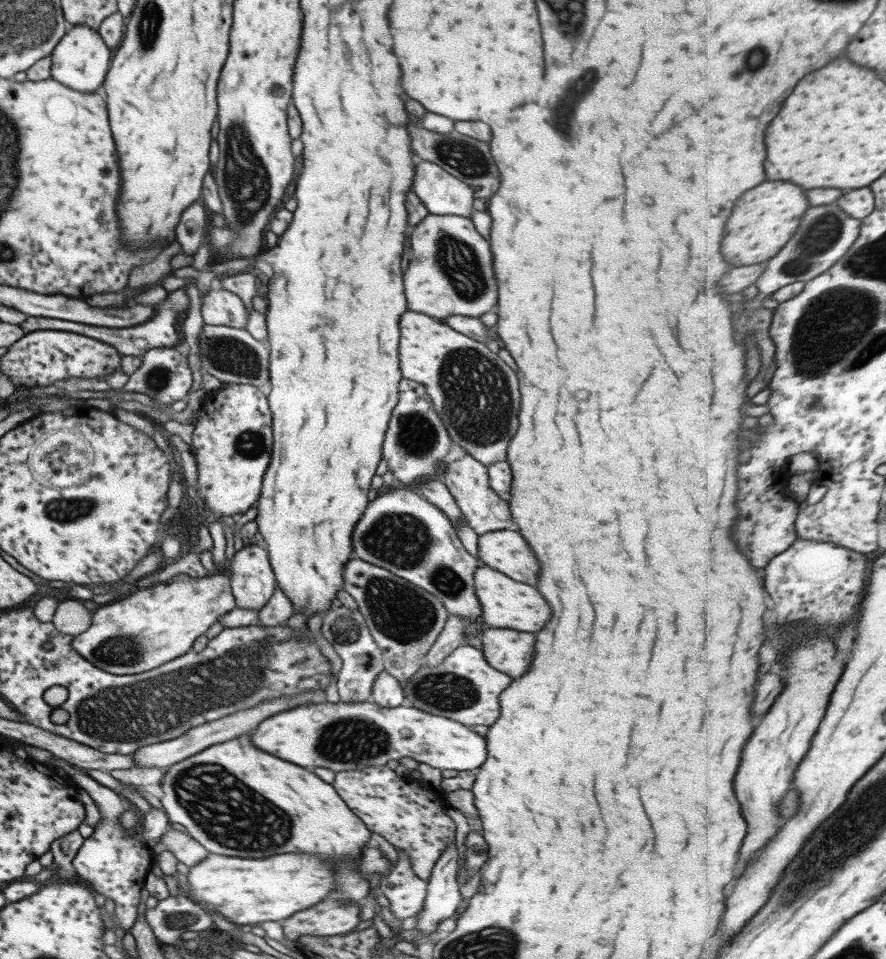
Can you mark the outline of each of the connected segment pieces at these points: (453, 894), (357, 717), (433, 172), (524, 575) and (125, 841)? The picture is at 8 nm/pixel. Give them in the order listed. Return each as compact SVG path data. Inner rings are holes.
M450 843L441 854L427 880L427 895L422 910L418 912L418 924L414 929L419 933L431 935L439 932L436 923L445 918L452 918L462 904L462 895L458 891L457 870L458 846Z
M371 699L351 703L342 701L308 703L277 712L260 722L252 731L250 742L261 751L298 766L309 769L320 766L320 768L328 768L335 773L384 766L390 760L399 761L404 756L414 758L418 763L422 762L422 764L440 768L440 770L475 771L484 764L487 757L486 738L472 731L468 725L460 724L448 717L434 716L432 713L410 706L379 707Z
M423 160L417 163L412 189L430 214L471 218L474 211L473 190L432 162Z
M500 530L478 538L479 558L486 566L524 584L536 586L540 566L520 532Z
M52 756L51 766L63 773L74 784L78 784L92 797L97 804L102 820L95 831L78 849L76 856L72 859L75 872L94 890L95 894L104 894L107 898L107 908L113 910L124 928L125 934L130 930L137 919L138 904L140 902L140 890L144 886L147 874L154 867L154 850L146 845L139 837L129 834L123 830L119 823L119 816L124 812L126 806L122 804L120 794L112 789L98 783L90 777L83 769L77 769L67 760Z

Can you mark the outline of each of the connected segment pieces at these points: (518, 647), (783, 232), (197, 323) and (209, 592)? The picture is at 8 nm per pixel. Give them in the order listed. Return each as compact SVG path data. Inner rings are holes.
M486 627L481 640L481 651L492 668L513 679L527 674L535 655L534 634L509 628Z
M764 182L740 200L728 224L728 240L724 240L724 254L736 266L752 266L769 262L778 257L791 242L810 210L806 190L792 182Z
M189 283L185 289L188 297L190 298L190 304L187 310L187 317L181 324L186 338L184 349L189 350L189 352L185 353L187 354L188 365L192 370L192 386L188 391L189 393L200 389L202 384L202 374L199 371L201 368L201 362L199 357L200 354L198 354L198 334L202 331L204 322L201 314L203 302L199 289L194 283Z
M218 570L201 578L179 573L164 582L148 588L137 588L109 604L102 605L93 615L91 626L74 637L72 648L98 668L115 675L148 672L186 654L199 636L204 636L210 626L219 624L221 616L228 614L235 607L230 572Z

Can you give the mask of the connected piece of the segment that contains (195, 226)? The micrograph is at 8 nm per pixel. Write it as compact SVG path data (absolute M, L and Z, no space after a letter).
M198 201L181 212L175 228L175 240L181 244L184 256L194 257L200 246L208 242L206 236L209 225L204 207Z

